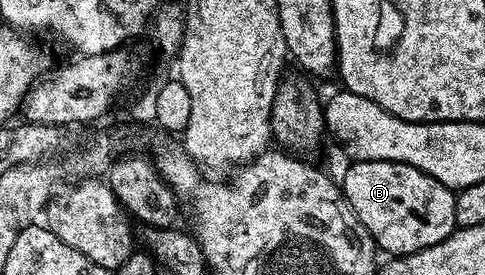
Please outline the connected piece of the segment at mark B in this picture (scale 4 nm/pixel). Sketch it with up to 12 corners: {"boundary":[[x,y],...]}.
{"boundary":[[390,160],[353,162],[345,201],[381,252],[456,230],[456,195]]}

